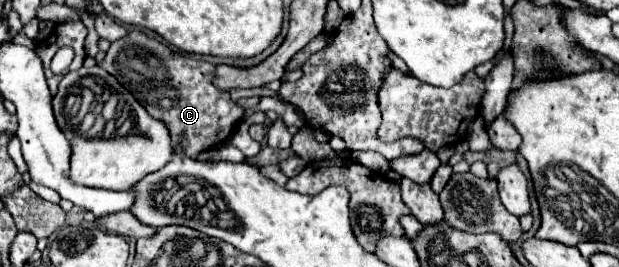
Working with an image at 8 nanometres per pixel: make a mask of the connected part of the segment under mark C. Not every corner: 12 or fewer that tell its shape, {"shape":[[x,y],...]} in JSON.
{"shape":[[138,30],[100,66],[188,156],[226,144],[244,110],[198,62]]}

